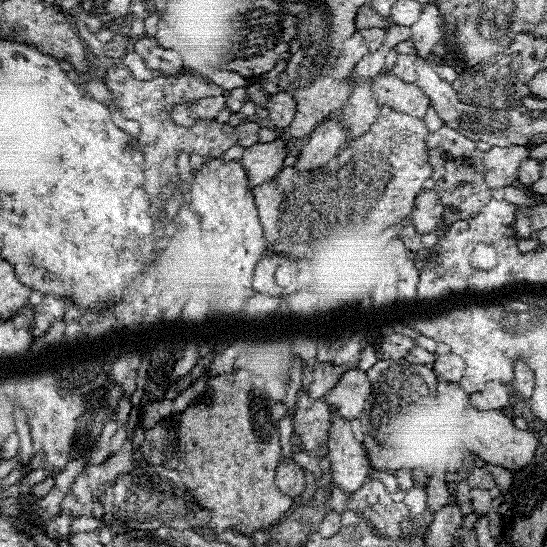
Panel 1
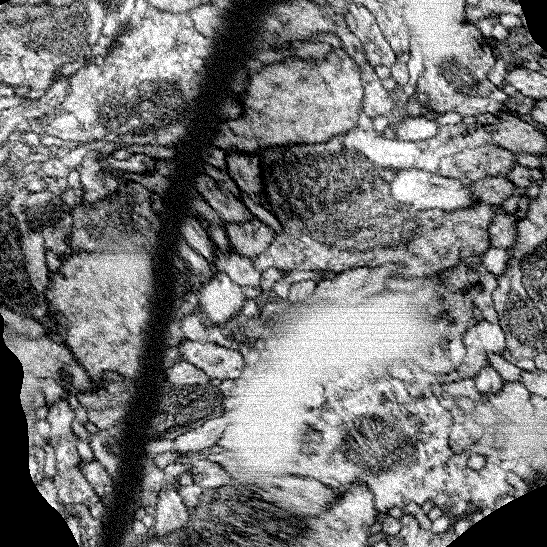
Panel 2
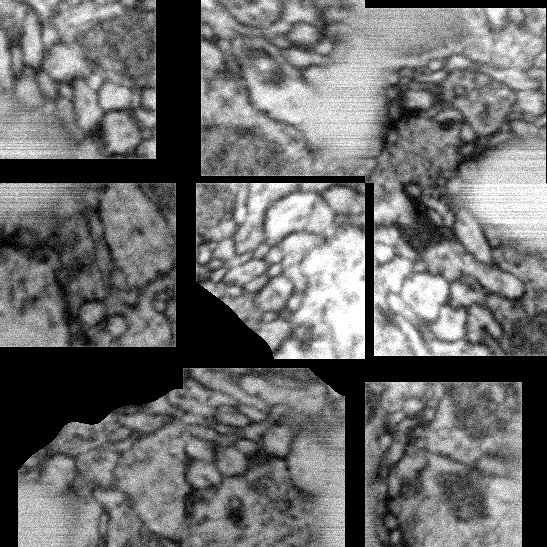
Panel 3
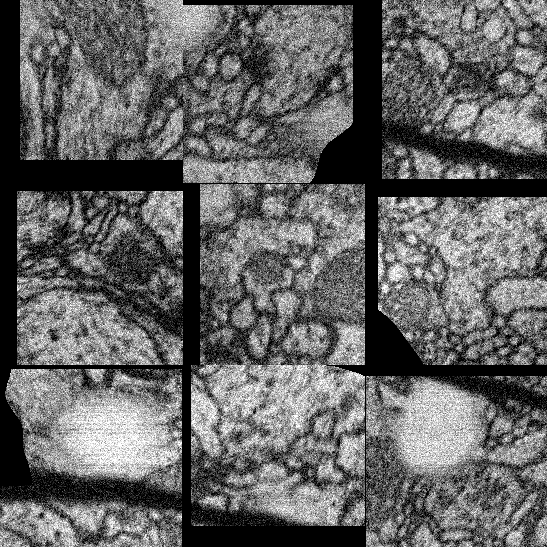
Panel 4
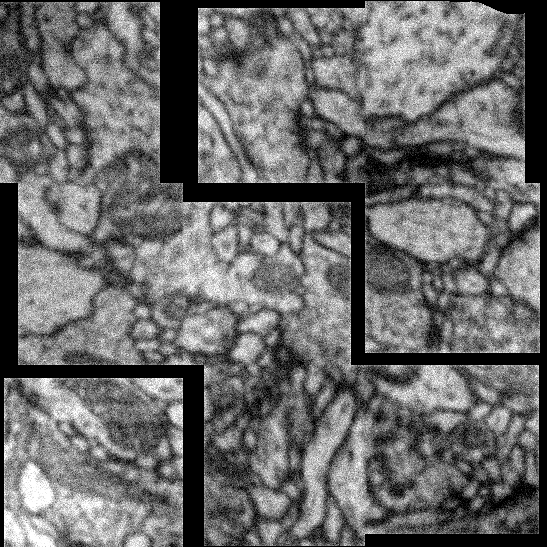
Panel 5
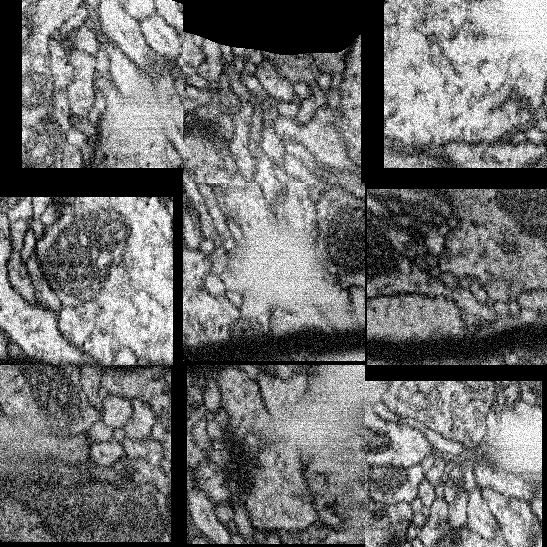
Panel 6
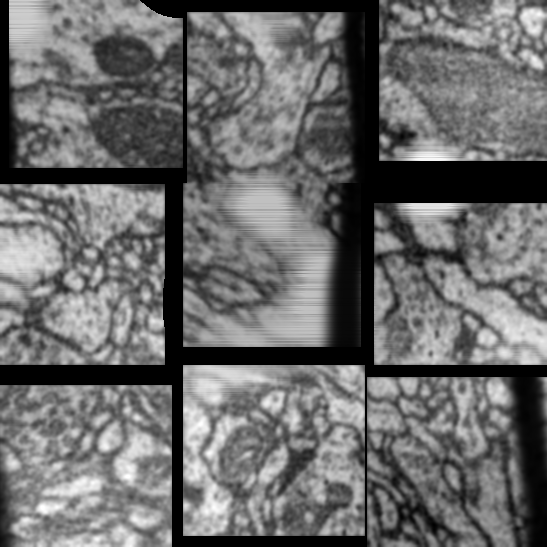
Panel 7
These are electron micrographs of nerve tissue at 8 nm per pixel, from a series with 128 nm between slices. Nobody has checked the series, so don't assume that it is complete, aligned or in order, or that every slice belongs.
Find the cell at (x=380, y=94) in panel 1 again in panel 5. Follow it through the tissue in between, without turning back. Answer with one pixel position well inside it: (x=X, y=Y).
(x=499, y=419)

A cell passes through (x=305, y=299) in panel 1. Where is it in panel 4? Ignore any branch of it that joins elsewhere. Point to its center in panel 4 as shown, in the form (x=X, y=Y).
(x=428, y=164)

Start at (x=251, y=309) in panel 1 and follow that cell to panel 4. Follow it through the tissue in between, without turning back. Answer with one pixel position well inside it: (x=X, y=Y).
(x=258, y=343)

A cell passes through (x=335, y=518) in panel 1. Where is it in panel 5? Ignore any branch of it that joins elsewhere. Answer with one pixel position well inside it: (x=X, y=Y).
(x=144, y=329)

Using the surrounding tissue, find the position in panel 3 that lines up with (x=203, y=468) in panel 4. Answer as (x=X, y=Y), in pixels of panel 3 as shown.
(x=281, y=546)

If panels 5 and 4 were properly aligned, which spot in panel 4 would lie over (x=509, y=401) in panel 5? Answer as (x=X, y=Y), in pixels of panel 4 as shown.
(x=505, y=450)

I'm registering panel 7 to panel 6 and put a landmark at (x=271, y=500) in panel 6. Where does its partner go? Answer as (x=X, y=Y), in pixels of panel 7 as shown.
(x=277, y=152)

